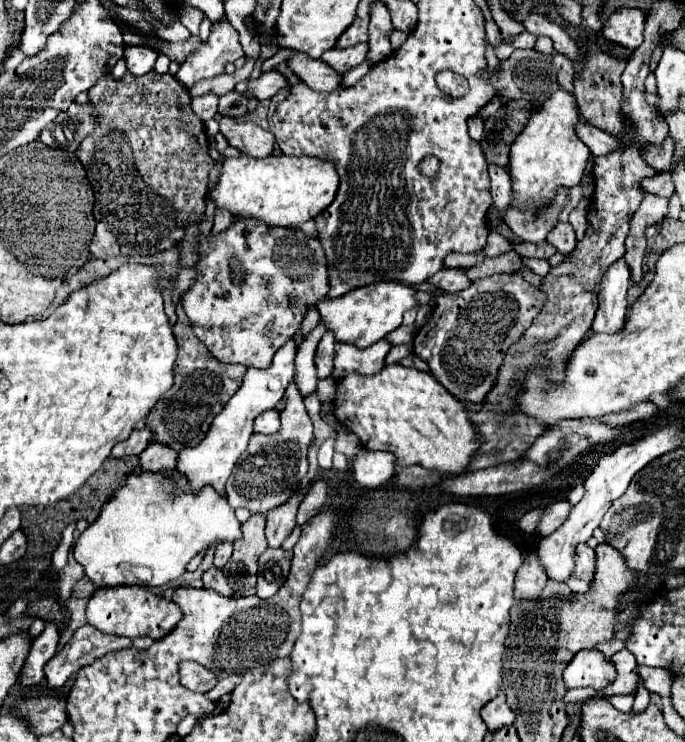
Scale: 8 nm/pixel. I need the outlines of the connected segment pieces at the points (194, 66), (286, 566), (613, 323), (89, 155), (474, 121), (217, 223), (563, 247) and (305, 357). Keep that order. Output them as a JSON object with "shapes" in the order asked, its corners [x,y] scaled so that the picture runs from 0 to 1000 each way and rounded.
{"shapes":[[[[327,27],[324,32],[315,32],[307,43],[307,51],[295,57],[280,75],[274,75],[274,81],[263,89],[257,105],[272,113],[272,119],[280,119],[280,113],[295,105],[327,100],[327,86],[342,84],[353,75],[356,67],[347,57],[347,43],[336,35],[333,27]]],[[[391,739],[382,744],[377,752],[377,803],[382,809],[400,803],[412,787],[420,779],[423,768],[423,755],[426,755],[426,741],[412,741],[412,739]]],[[[902,350],[888,361],[885,372],[876,380],[876,391],[873,391],[876,415],[864,434],[867,450],[876,447],[899,450],[911,442],[914,418],[917,418],[917,407],[914,407],[917,385],[920,385],[920,367],[914,361],[914,353]]],[[[225,94],[210,102],[184,97],[178,108],[164,108],[155,100],[131,119],[128,137],[134,140],[143,170],[120,189],[108,208],[126,226],[140,267],[140,313],[131,329],[134,345],[225,345],[257,332],[269,318],[269,307],[292,302],[298,294],[304,235],[312,224],[312,216],[304,210],[298,164],[280,151],[274,121],[254,102],[234,102]]],[[[692,156],[686,159],[686,167],[683,167],[683,181],[689,189],[701,189],[704,186],[704,178],[707,178],[707,162],[701,156]]],[[[315,280],[315,286],[312,286],[312,307],[309,307],[309,315],[315,318],[315,315],[321,315],[324,310],[330,310],[330,307],[339,302],[339,296],[342,296],[342,291],[336,291],[336,286],[330,286],[330,283],[324,283],[324,280]]],[[[815,299],[806,313],[797,318],[797,326],[803,326],[815,340],[820,340],[823,345],[832,342],[841,332],[841,318],[838,318],[838,310],[832,302],[820,302]]],[[[467,434],[458,442],[458,447],[453,447],[453,453],[438,464],[438,469],[432,474],[432,509],[429,509],[429,515],[435,518],[441,534],[455,531],[464,518],[464,512],[458,512],[458,469],[470,453],[473,453],[473,447],[470,447],[470,434]]]]}

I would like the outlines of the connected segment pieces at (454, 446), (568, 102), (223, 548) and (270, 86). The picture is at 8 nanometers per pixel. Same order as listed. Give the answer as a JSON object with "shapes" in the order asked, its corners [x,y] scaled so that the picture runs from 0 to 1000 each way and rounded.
{"shapes":[[[[572,491],[546,507],[508,504],[493,515],[488,547],[491,563],[526,590],[531,604],[575,612],[584,631],[610,625],[639,639],[674,639],[704,598],[677,544],[663,539],[625,501],[607,496]]],[[[815,119],[788,146],[777,154],[765,175],[745,197],[745,243],[747,243],[747,280],[794,286],[815,253],[835,253],[850,245],[855,216],[861,202],[850,194],[838,178],[838,167],[847,162],[841,135],[826,121]]],[[[324,730],[324,733],[315,739],[312,763],[315,763],[315,765],[327,765],[327,760],[336,755],[336,747],[339,747],[339,733],[333,733],[333,730]]],[[[385,97],[380,100],[380,105],[374,108],[362,108],[362,116],[359,116],[359,124],[356,129],[365,135],[365,132],[374,132],[374,135],[394,135],[409,119],[420,116],[420,111],[415,108],[412,100],[406,97]]]]}

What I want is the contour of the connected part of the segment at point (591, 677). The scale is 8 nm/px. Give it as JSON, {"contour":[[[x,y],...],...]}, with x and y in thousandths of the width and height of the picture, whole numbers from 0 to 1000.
{"contour":[[[847,876],[829,895],[823,916],[829,927],[879,930],[899,916],[899,900],[876,876]]]}

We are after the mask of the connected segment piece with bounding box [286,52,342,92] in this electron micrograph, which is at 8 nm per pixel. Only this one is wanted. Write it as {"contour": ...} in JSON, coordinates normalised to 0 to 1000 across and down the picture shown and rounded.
{"contour":[[[429,70],[418,78],[420,92],[455,121],[461,124],[488,124],[496,121],[499,100],[488,97],[485,92],[476,92],[476,86],[467,86],[467,81],[458,81],[441,70]]]}

